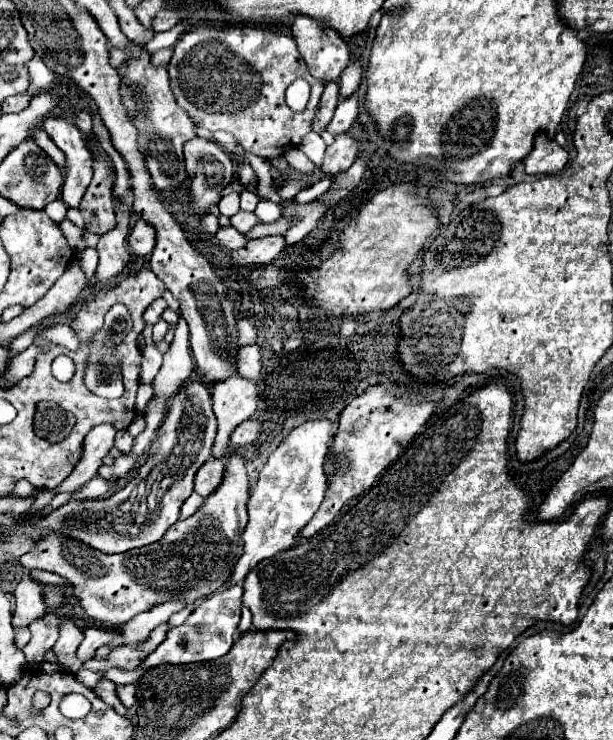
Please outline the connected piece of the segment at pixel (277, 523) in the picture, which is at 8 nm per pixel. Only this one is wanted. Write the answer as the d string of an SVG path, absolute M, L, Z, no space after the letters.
M328 417L306 421L296 429L292 429L290 435L284 437L278 449L268 457L256 485L250 489L248 499L250 521L242 533L244 553L234 565L234 571L230 579L222 585L222 589L228 589L230 585L244 581L248 569L260 563L262 559L274 557L276 553L290 549L294 545L298 531L316 515L328 485L322 463L328 451L328 441L334 435L334 427L336 423L330 421Z

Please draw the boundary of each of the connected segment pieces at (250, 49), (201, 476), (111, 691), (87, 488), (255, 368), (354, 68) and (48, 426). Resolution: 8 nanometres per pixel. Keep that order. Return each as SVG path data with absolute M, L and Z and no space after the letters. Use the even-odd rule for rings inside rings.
M196 27L194 31L188 31L180 37L180 41L174 47L174 55L168 63L168 75L170 75L170 87L176 97L176 103L188 111L192 121L196 121L198 127L204 127L208 131L228 131L232 133L238 143L264 159L274 159L286 155L290 149L298 147L302 137L312 131L312 119L316 115L324 81L312 77L308 73L308 67L300 59L300 53L296 49L296 43L292 37L262 29L262 27ZM294 79L306 79L312 87L308 107L302 113L294 113L288 109L284 101L284 91Z
M210 457L210 459L198 469L198 473L196 473L194 491L198 491L202 497L208 497L208 493L212 493L212 489L216 489L216 485L220 485L222 471L224 471L224 461Z
M102 680L102 683L94 689L94 693L96 693L102 701L106 701L108 705L112 705L120 715L126 715L126 709L124 709L124 705L122 705L122 701L119 700L115 691L116 686L112 686L112 683L107 680Z
M94 477L90 479L84 487L80 487L80 491L74 495L74 499L100 499L112 493L112 483L102 479L102 477Z
M258 343L246 345L240 349L240 375L260 381L264 373L264 359L262 359L262 349Z
M352 57L348 67L340 75L340 95L342 97L348 97L348 93L354 93L358 89L360 79L362 79L362 71L364 71L362 63L356 57Z
M40 401L36 405L34 415L34 431L38 437L44 437L46 441L58 443L72 431L74 417L72 413L64 411L58 403L52 401Z

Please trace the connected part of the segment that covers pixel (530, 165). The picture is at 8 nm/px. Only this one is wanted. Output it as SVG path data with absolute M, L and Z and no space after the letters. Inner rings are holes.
M536 135L532 151L522 159L522 165L526 173L538 175L538 173L558 173L564 169L568 161L566 149L562 149L556 141L548 139L546 135Z

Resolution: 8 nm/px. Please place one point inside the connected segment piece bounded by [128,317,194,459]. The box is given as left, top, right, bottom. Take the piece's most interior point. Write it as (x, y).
(177, 367)

